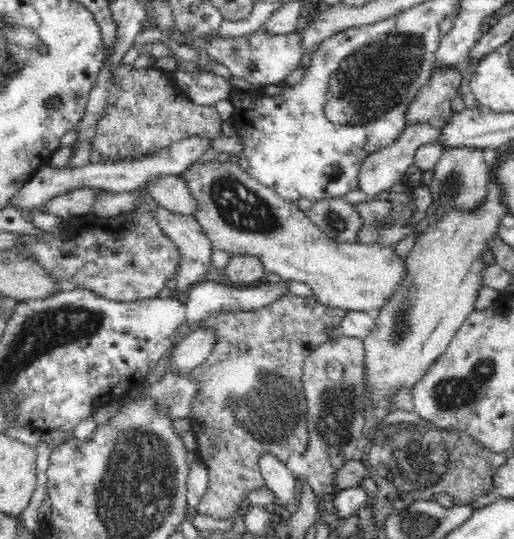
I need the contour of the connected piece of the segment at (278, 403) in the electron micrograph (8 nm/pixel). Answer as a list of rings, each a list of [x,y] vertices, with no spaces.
[[[288,293],[261,309],[218,313],[200,321],[199,328],[215,332],[215,345],[210,356],[189,372],[189,378],[197,382],[198,389],[192,399],[189,416],[191,431],[197,442],[195,452],[209,470],[206,494],[196,507],[199,514],[218,520],[234,517],[241,508],[244,496],[265,485],[259,467],[262,454],[269,452],[284,464],[292,454],[304,454],[309,444],[308,407],[302,386],[304,362],[316,346],[332,340],[332,328],[339,328],[346,314],[347,310],[321,304],[314,295],[300,298]]]

